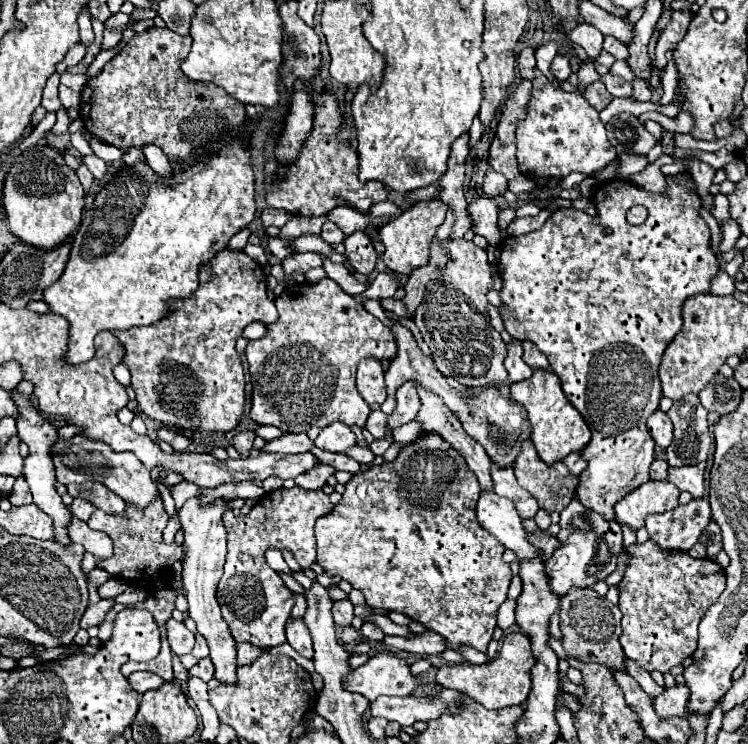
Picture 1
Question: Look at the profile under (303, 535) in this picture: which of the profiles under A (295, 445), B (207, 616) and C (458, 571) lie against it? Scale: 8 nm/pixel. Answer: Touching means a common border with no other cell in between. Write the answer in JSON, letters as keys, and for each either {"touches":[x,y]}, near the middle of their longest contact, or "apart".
{"A":"apart","B":{"touches":[220,577]},"C":{"touches":[314,533]}}

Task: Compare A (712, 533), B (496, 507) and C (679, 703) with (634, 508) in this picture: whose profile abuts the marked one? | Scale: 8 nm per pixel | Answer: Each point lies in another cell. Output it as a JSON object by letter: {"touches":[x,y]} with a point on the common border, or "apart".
{"A":"apart","B":"apart","C":"apart"}

